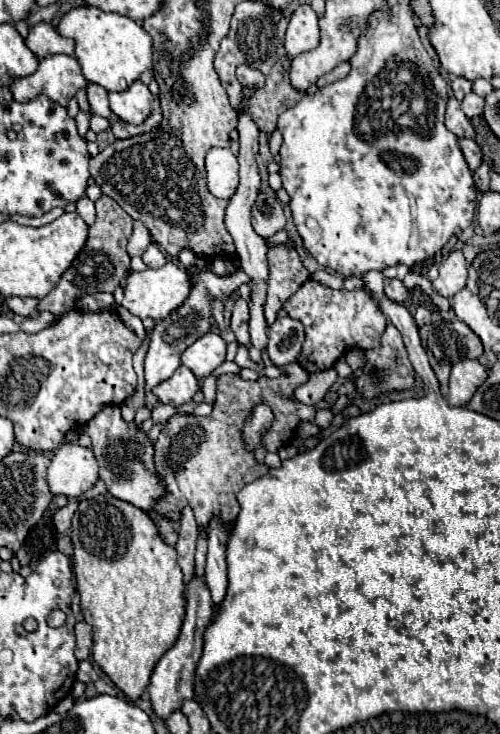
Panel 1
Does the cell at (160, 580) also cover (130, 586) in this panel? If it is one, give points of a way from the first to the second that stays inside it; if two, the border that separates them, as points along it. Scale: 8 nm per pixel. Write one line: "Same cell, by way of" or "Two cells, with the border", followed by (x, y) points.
Same cell, by way of (146, 585)

